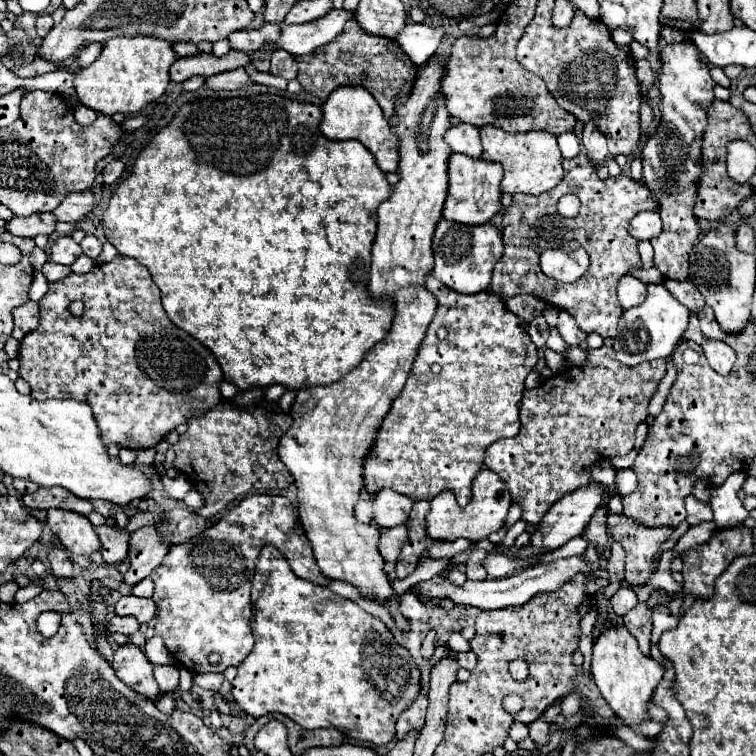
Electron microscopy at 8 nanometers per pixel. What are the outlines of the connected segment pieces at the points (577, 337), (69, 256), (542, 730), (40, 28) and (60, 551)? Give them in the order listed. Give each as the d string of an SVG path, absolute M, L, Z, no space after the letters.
M560 310L557 329L559 329L559 333L561 333L561 337L565 339L565 343L567 345L579 345L581 341L585 341L585 333L581 331L579 325L575 323L575 319L568 312L564 310Z
M59 237L51 245L51 261L71 265L81 255L81 245L75 243L71 237Z
M539 717L535 723L531 723L531 725L529 725L529 729L531 729L529 737L531 737L535 743L545 743L545 739L547 739L547 735L549 735L549 729L551 729L551 725L545 721L545 717Z
M41 13L37 17L37 35L45 37L51 31L51 27L53 27L53 17L49 13Z
M49 545L47 547L47 559L49 559L49 565L51 565L51 571L55 577L67 577L71 579L73 577L73 563L69 559L69 555L65 553L63 547L57 547L57 545Z

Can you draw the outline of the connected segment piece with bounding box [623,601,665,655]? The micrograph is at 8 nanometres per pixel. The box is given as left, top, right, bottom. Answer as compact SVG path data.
M645 601L645 603L635 605L627 615L623 615L623 623L635 635L635 639L639 641L639 649L645 655L649 655L649 641L651 641L651 629L653 629L653 611L661 605L665 605L665 603L657 603L657 605L649 607L649 603Z

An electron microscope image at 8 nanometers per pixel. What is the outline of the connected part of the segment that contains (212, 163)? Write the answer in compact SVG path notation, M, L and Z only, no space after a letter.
M251 95L251 97L235 97L235 99L215 99L215 97L207 97L207 99L195 99L189 103L183 103L177 111L177 115L173 117L173 121L169 125L165 125L153 139L151 143L141 151L141 155L135 161L135 167L131 169L131 173L127 175L127 179L123 179L119 183L119 187L115 189L107 211L103 213L103 229L107 235L107 241L111 245L117 247L117 251L125 257L133 257L137 259L141 265L145 265L155 281L155 285L161 289L163 295L163 309L167 311L169 319L183 331L187 331L189 335L193 335L195 339L199 339L205 347L211 349L211 353L217 357L225 381L237 385L239 389L251 389L251 387L267 387L273 383L281 383L289 389L303 389L303 387L313 387L313 385L327 385L335 379L341 379L343 375L347 375L347 371L351 371L351 367L357 367L363 357L367 355L367 351L387 335L391 319L393 319L393 307L391 307L391 299L383 297L381 301L375 301L369 297L367 293L367 283L369 283L369 265L371 265L371 245L375 239L375 229L377 229L377 219L375 219L375 211L379 207L379 203L383 199L387 199L387 195L391 195L391 185L385 179L385 173L377 167L375 157L371 155L371 151L367 151L367 147L363 147L363 143L359 141L331 141L327 139L321 131L319 131L319 123L321 123L323 111L319 105L313 103L301 103L301 101L293 101L281 95Z

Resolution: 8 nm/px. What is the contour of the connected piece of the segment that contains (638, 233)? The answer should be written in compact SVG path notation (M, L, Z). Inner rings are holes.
M641 211L637 213L631 223L629 223L629 231L635 239L653 239L655 235L659 235L661 231L661 217L657 211Z

